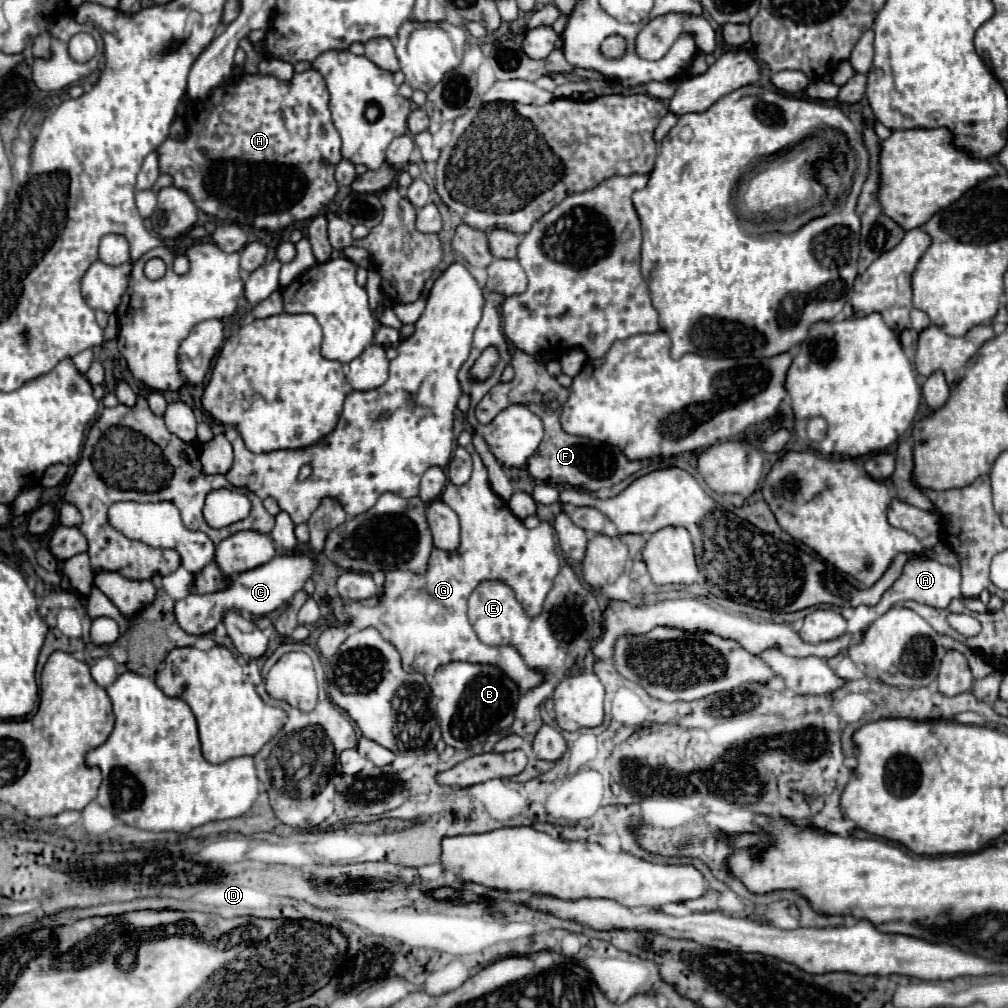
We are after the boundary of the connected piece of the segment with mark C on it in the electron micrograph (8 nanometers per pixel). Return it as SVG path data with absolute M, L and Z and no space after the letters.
M301 554L275 556L271 562L259 568L253 568L229 578L227 588L215 594L187 594L183 600L175 602L175 618L187 634L203 636L215 630L215 626L223 620L227 610L237 610L237 612L245 610L253 616L271 614L279 606L285 606L293 598L293 594L303 588L311 572L313 572L313 558L309 556L301 556Z

